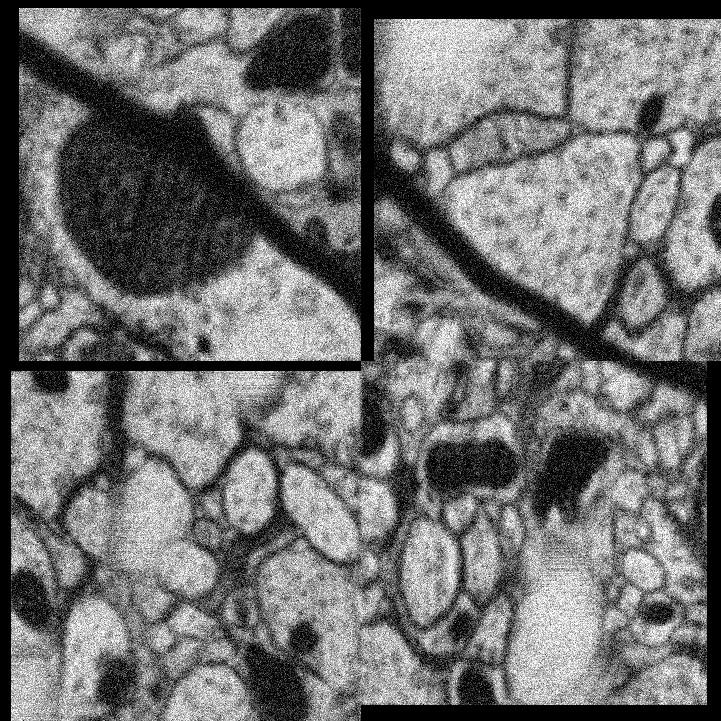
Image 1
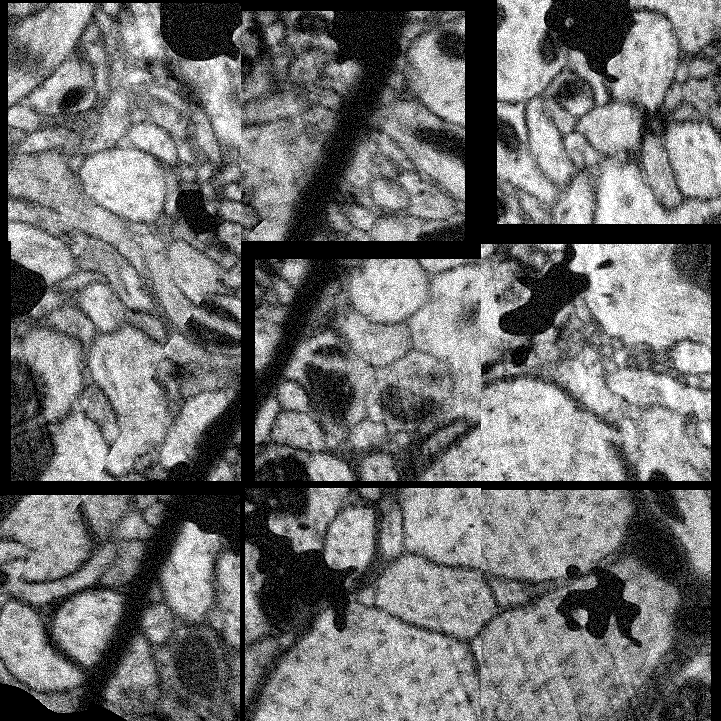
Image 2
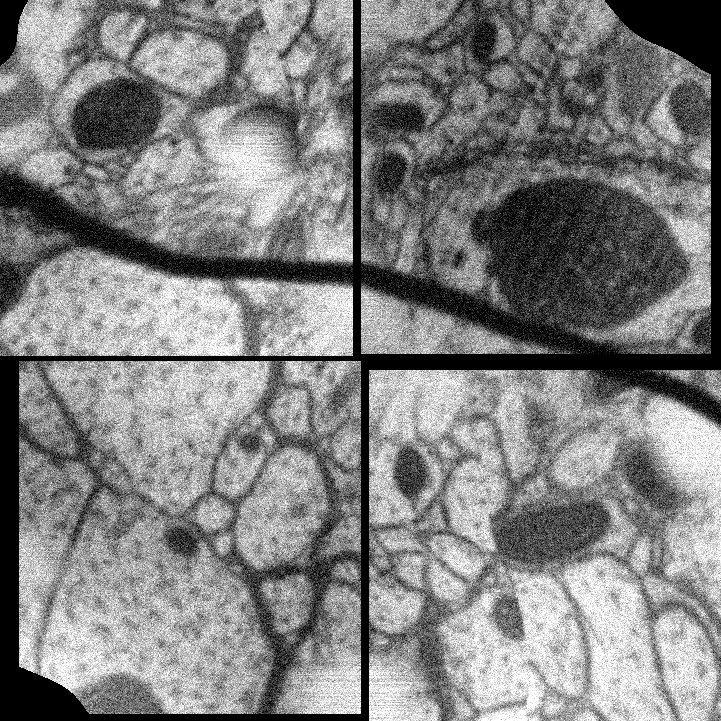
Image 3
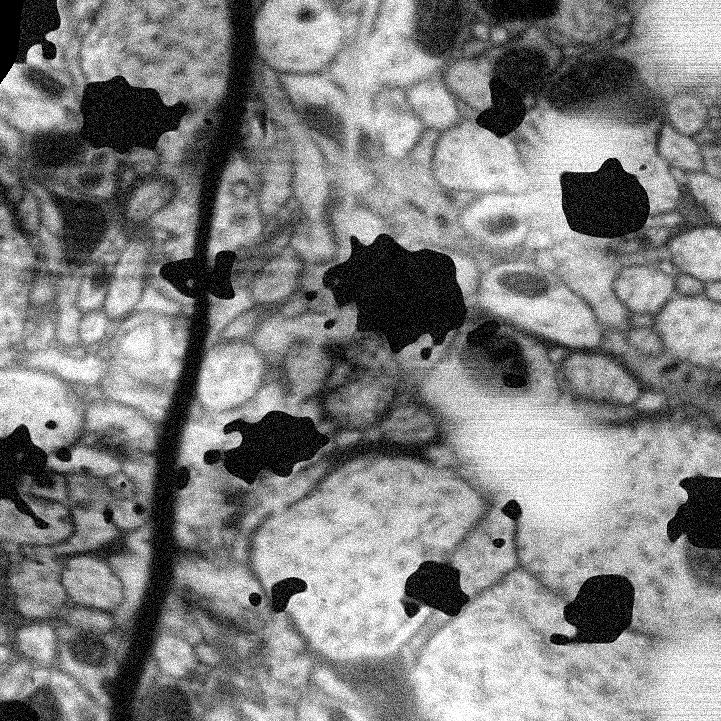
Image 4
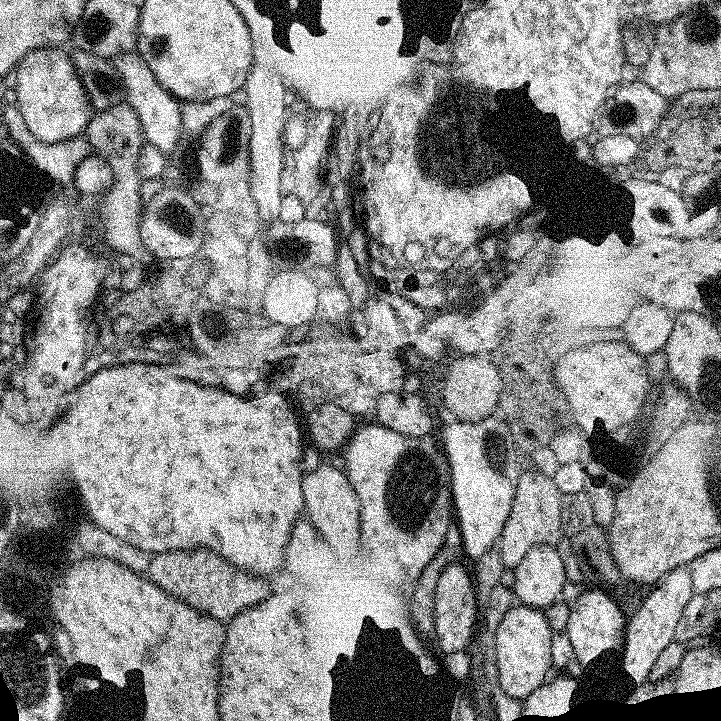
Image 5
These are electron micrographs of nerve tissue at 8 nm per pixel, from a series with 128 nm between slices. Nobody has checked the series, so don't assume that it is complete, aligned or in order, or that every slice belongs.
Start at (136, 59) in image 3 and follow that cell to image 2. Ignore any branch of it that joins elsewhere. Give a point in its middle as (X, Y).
(700, 156)

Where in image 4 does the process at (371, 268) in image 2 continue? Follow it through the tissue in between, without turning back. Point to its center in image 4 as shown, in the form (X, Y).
(224, 378)

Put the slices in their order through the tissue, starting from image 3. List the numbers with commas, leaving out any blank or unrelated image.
3, 1, 5, 4, 2

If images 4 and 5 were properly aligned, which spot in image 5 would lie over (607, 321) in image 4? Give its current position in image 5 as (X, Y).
(501, 568)

